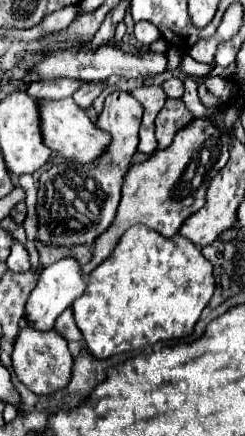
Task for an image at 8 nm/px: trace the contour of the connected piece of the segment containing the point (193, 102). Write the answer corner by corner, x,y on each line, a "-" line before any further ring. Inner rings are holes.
193,78
185,80
185,94
183,94
185,106
195,114
195,118
211,118
211,110
207,110
199,96
197,96
197,82

